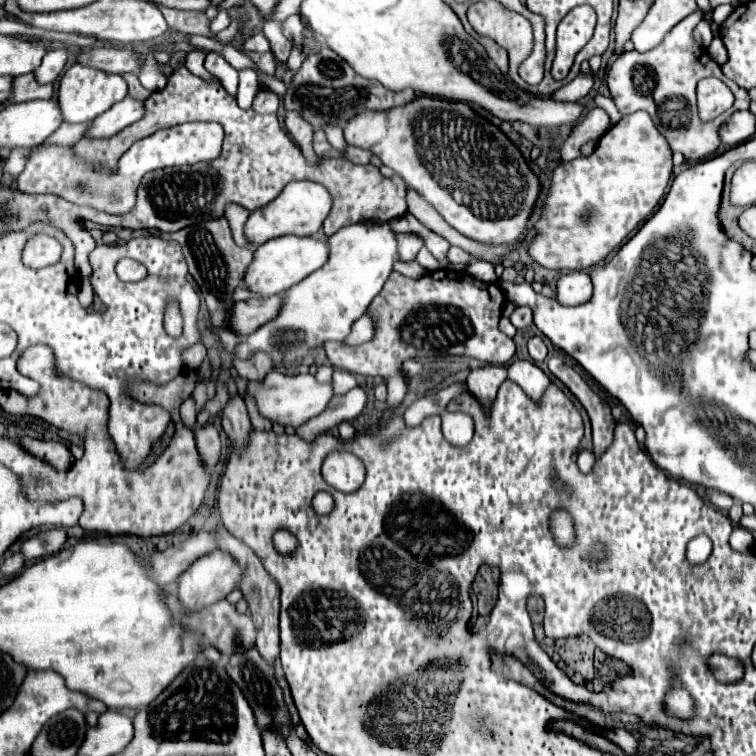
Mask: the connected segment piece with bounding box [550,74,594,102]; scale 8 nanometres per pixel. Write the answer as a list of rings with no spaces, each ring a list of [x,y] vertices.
[[[578,74],[570,84],[562,86],[560,90],[556,90],[550,98],[556,100],[556,102],[576,102],[576,100],[584,98],[590,92],[592,82],[594,82],[594,74],[590,74],[590,76]]]

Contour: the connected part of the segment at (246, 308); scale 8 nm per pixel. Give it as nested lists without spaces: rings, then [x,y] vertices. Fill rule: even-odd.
[[[252,296],[244,302],[238,302],[232,306],[232,328],[240,332],[240,336],[248,336],[256,332],[262,324],[272,320],[282,304],[282,296]]]

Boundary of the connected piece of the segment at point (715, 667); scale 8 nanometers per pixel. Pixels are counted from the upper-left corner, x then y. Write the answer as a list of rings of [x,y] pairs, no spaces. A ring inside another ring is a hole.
[[[712,654],[708,658],[708,668],[722,684],[736,682],[736,680],[740,680],[740,676],[744,676],[744,664],[740,664],[740,660],[736,660],[736,658],[728,658],[728,656],[724,656],[724,662],[720,662],[720,660],[716,660],[716,654]]]

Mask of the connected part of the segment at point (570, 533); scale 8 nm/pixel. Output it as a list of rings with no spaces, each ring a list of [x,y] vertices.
[[[558,508],[550,514],[550,532],[554,536],[554,542],[560,546],[560,548],[570,548],[576,540],[576,530],[574,530],[574,520],[572,516]]]

